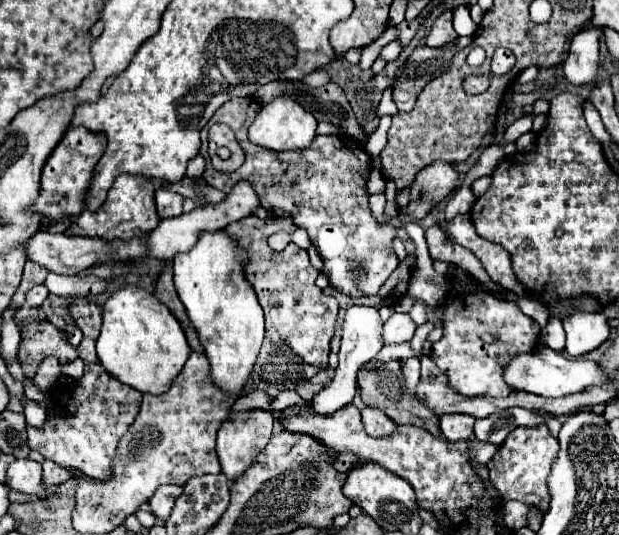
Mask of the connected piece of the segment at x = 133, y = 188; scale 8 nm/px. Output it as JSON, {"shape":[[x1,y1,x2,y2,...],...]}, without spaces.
{"shape":[[120,175,112,189,108,191,108,199,106,203,100,207,100,211,90,213,90,211,82,211,82,215,74,217,70,229,66,233,76,235,76,237,100,237,100,239,122,239,122,241,130,241,132,237,146,237,156,225,160,223,160,217,156,213,156,205,154,205,154,185,152,181,138,177,138,175]]}

